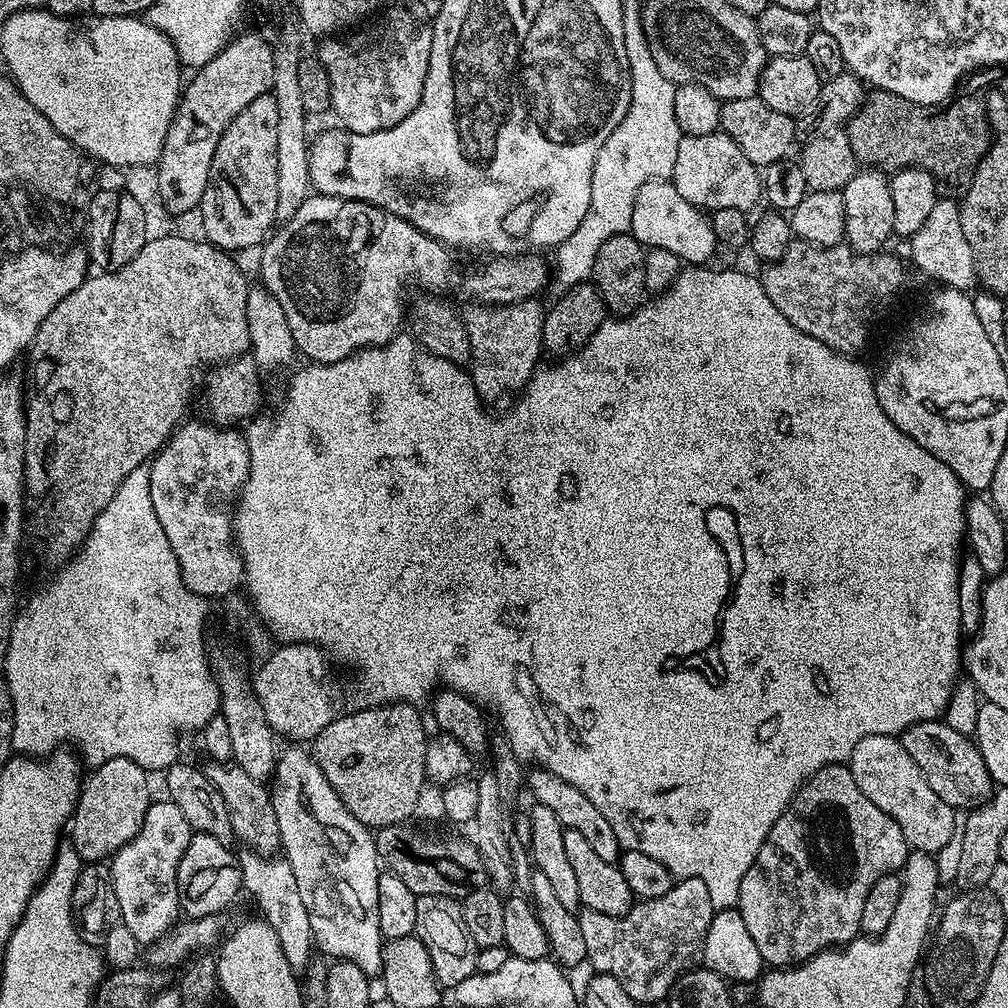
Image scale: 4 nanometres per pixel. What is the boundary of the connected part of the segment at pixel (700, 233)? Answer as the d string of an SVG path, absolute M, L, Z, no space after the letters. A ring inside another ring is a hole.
M651 180L638 190L631 234L645 249L670 250L670 254L688 266L707 265L711 261L708 259L718 251L711 219L701 209L686 202L668 180Z

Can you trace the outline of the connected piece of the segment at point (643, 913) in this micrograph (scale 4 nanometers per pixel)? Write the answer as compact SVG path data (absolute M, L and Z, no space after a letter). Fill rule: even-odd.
M680 878L662 898L633 903L624 916L607 916L587 910L579 913L586 942L587 963L622 982L622 990L637 1005L663 1001L676 978L697 967L704 954L706 934L713 914L710 890L702 878Z

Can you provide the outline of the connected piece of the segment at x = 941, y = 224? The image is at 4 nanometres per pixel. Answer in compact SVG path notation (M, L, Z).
M937 199L934 210L930 210L930 218L926 218L926 222L922 222L922 226L917 232L910 237L912 244L912 260L925 272L928 276L933 276L945 288L958 288L961 290L971 289L971 284L977 283L976 259L970 250L970 242L966 242L966 234L962 234L962 222L960 221L960 206L954 199L944 200Z

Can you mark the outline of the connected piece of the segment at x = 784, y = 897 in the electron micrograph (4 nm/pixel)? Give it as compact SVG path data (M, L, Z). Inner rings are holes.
M847 763L831 764L818 774L814 774L796 792L787 812L783 812L774 822L754 866L746 870L742 878L740 903L738 910L746 930L758 945L758 954L762 954L769 969L791 968L803 964L819 952L839 949L861 935L862 906L870 886L878 878L896 874L908 861L910 849L898 822L890 818L854 782L854 774Z

